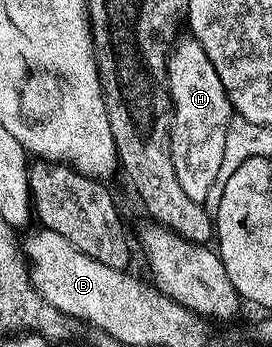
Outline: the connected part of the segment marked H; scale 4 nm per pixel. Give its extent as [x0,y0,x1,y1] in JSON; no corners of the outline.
[167,39,233,205]

